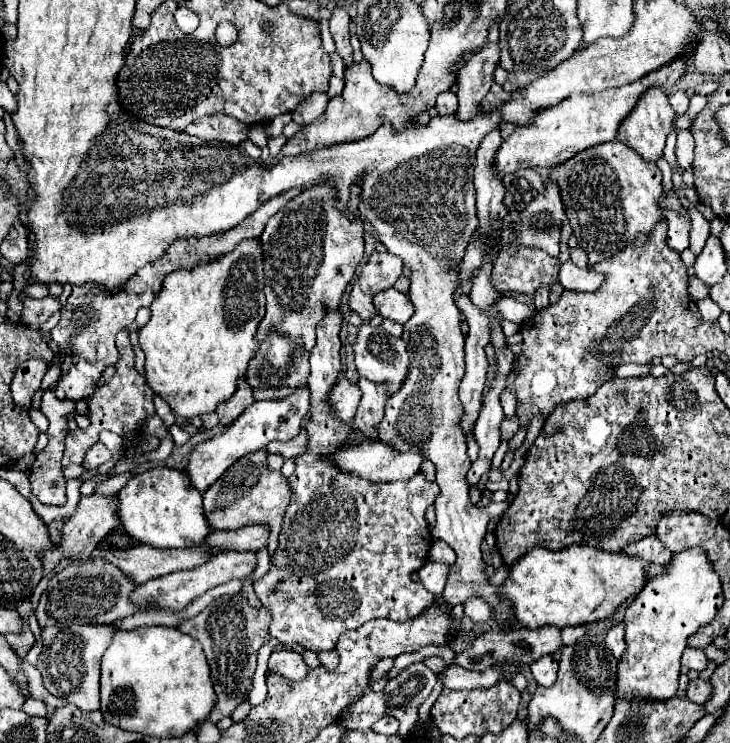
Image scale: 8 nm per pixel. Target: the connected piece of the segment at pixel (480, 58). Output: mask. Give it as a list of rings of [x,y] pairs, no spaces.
[[[497,43],[483,47],[477,55],[469,59],[469,63],[465,63],[457,79],[457,99],[459,99],[459,107],[455,111],[457,119],[465,121],[477,115],[479,101],[485,99],[493,83],[493,71],[497,63],[499,63]]]

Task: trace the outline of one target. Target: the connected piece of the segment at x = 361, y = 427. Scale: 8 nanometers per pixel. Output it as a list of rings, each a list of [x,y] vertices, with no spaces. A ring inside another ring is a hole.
[[[359,379],[361,389],[361,401],[357,407],[357,413],[353,417],[353,429],[361,431],[369,439],[377,439],[377,427],[381,425],[381,419],[385,415],[385,405],[389,399],[385,383],[373,383],[369,379]]]

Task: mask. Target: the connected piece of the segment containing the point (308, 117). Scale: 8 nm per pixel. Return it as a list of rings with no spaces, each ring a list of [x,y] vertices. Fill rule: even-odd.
[[[313,93],[309,99],[305,99],[303,107],[293,113],[293,121],[299,125],[309,125],[313,119],[317,119],[325,111],[327,103],[329,99],[325,93]]]

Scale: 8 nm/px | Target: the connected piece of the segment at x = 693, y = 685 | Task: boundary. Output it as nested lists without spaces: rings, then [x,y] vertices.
[[[703,679],[689,681],[687,697],[689,697],[693,703],[703,705],[703,703],[707,701],[707,697],[709,697],[709,695],[711,695],[711,683],[709,683],[709,681],[703,681]]]

